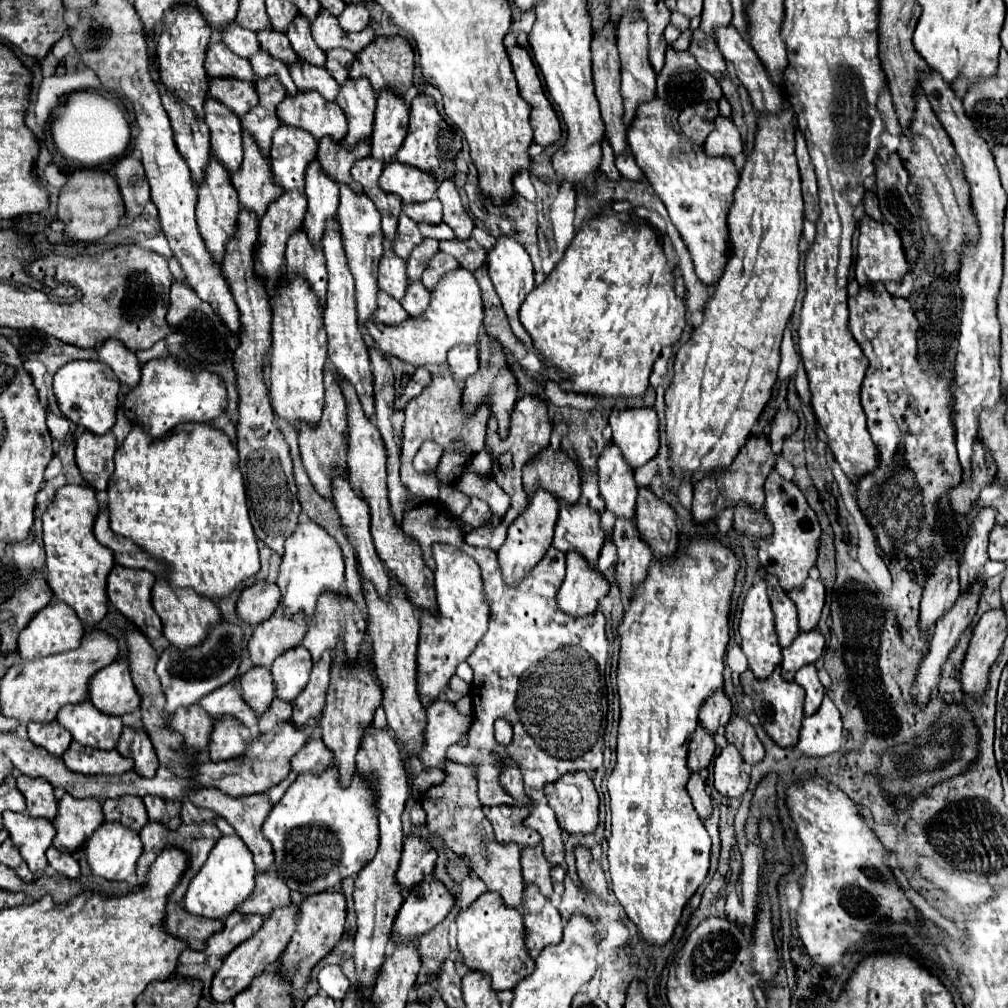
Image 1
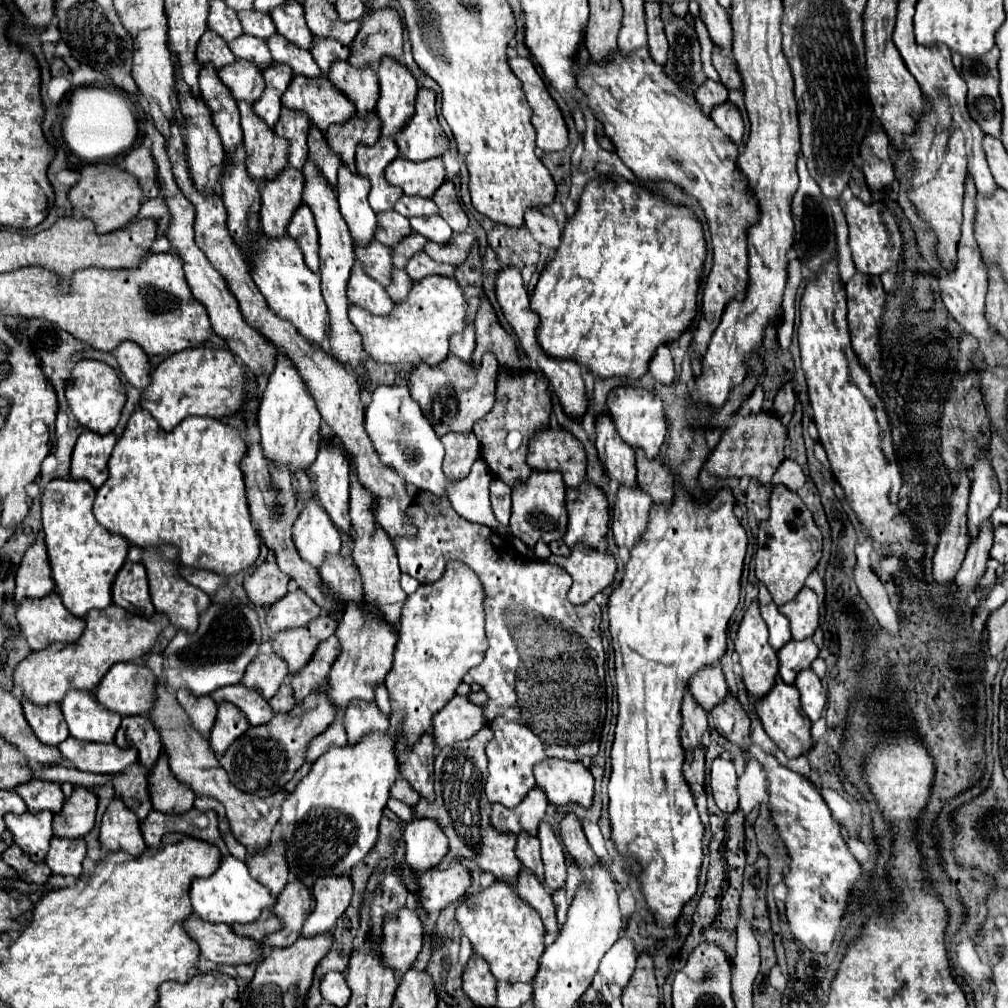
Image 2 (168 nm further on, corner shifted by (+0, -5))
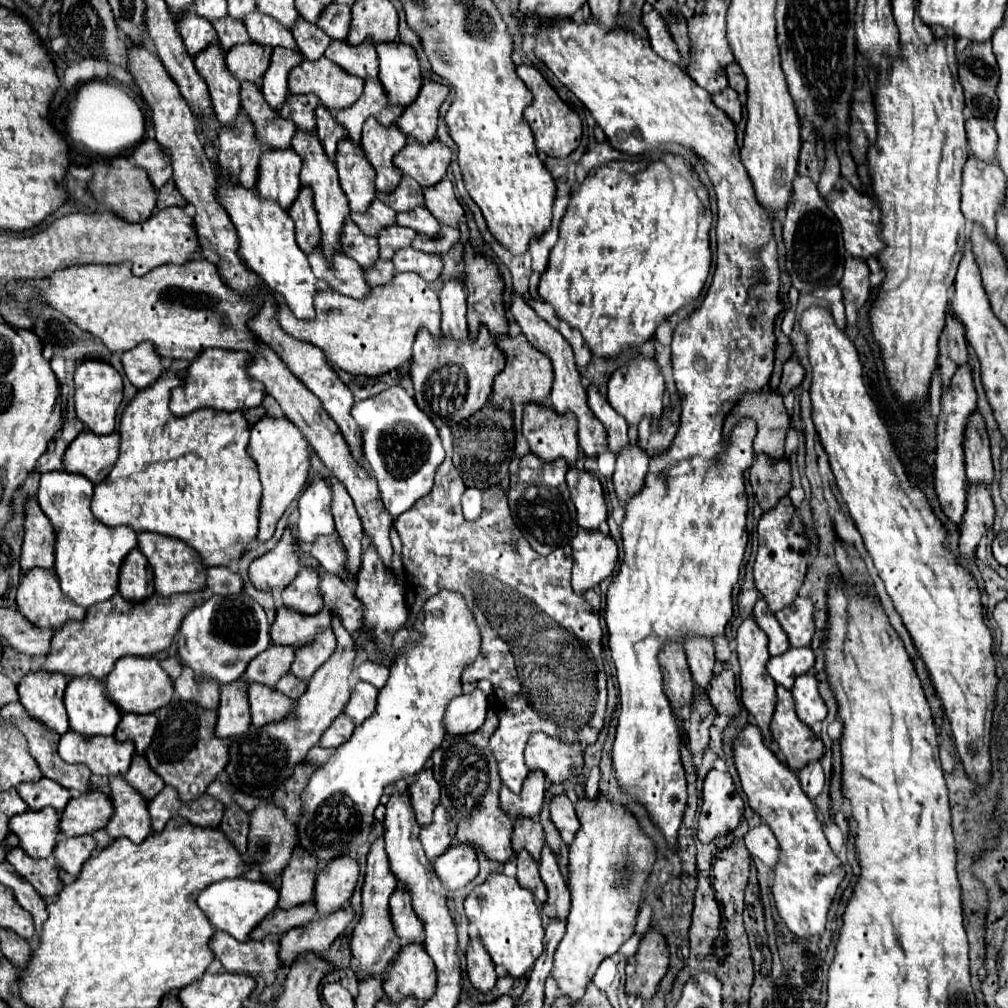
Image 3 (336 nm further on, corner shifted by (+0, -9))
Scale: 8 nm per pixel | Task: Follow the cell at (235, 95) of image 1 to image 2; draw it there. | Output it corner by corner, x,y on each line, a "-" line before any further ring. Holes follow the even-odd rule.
235,59
231,67
223,67
223,71
219,71
219,77
231,89
237,101
255,103
265,89
263,73
259,71
259,67
255,67
253,63
243,63
241,59

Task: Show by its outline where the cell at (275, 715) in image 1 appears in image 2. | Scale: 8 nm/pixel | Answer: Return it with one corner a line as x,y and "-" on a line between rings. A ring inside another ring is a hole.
283,683
283,687
279,687
279,691
275,693
275,697
269,701
269,705
273,707
275,713
289,711
289,709
295,705
295,697
293,697
291,685
289,685
289,683

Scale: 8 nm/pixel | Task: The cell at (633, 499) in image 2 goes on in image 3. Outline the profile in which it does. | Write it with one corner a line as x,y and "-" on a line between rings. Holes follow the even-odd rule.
629,445
627,451
617,457
617,467
613,473
613,487
615,487
621,507
625,507
627,499
643,491
647,473
649,473
649,457
643,455
639,445

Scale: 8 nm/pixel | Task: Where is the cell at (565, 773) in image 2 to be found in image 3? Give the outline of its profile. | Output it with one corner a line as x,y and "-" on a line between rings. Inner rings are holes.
533,733
527,741
525,763
531,771
543,771
549,783
563,785
583,771
583,751
579,745
559,743
545,733

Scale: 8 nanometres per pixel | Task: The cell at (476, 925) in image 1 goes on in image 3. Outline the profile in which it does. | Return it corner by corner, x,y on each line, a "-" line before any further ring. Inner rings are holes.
491,873
489,879
477,885
465,899
465,915
475,923
479,939
495,965
507,969
513,977
525,977
543,953
543,923
531,891
523,889
517,879
503,873

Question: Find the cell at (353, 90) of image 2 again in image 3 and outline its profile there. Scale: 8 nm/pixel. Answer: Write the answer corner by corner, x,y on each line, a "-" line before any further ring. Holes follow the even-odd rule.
333,41
325,57
331,59
349,75
355,75
361,79
369,79
369,77
375,79
379,75
375,47
347,47
347,43

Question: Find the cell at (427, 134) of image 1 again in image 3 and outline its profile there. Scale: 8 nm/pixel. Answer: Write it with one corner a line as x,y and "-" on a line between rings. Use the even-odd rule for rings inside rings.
431,81
423,83
419,97
411,103
411,107
405,107
405,111
397,119
399,131
421,145
433,143
437,139
435,131
437,131
439,107
443,105
447,95
449,95
447,85

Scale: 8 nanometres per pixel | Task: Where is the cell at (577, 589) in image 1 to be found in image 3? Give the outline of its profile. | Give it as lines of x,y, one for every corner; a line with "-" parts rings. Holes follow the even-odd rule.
579,531
573,539
573,591
583,595
587,589
611,577
617,567
617,545
601,531

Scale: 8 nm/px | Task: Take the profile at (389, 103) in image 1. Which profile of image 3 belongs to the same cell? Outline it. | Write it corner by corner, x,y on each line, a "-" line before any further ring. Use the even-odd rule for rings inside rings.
395,43
393,47
377,47
379,81
385,89
389,105
409,107
421,89
421,71
413,47

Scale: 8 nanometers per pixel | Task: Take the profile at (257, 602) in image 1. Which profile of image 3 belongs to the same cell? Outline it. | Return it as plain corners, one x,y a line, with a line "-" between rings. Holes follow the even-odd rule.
291,529
283,533
277,547
263,557
257,557
249,567
249,579
255,589
273,593
275,589
287,587
299,573
299,559
291,555

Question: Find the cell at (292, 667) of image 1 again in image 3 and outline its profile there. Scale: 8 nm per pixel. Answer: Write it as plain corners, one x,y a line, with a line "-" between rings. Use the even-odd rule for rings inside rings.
279,607
271,627
271,641
275,645
299,649
309,645
325,629
331,629
331,611
327,609
321,609
315,615
295,615
295,611
283,611
283,607

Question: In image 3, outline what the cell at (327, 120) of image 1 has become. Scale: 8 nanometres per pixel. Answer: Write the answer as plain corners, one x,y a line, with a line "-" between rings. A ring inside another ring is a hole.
325,57
319,63
303,59
303,63
289,75
289,91
295,95
313,93
319,97
323,107
339,111
351,107
359,99
363,79
345,75
345,71
339,71
339,67

